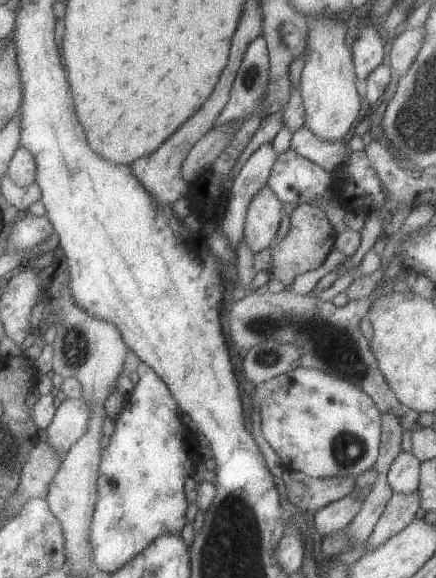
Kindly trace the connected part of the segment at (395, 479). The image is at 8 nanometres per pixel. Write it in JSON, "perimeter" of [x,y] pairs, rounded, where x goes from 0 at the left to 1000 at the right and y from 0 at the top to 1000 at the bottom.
{"perimeter":[[[920,782],[888,817],[890,837],[904,853],[938,856],[963,841],[963,794],[943,782]]]}

